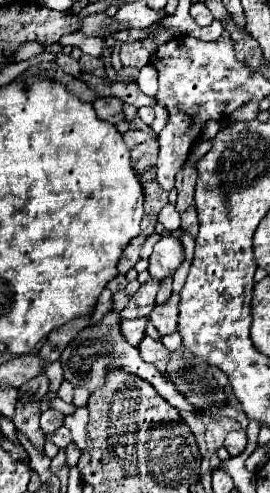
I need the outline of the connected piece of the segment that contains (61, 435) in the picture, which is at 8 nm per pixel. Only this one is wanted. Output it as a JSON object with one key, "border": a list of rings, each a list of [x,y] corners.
{"border":[[[65,426],[60,427],[50,434],[45,434],[46,440],[51,441],[60,448],[65,448],[72,442],[71,432]]]}

